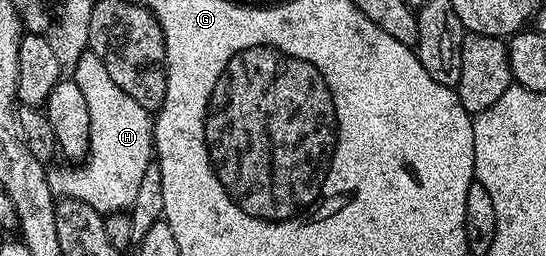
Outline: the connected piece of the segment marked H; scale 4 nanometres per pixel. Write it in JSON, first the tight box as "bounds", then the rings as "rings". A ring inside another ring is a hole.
{"bounds":[51,51,155,214],"rings":[[[82,51],[77,64],[71,69],[71,79],[79,86],[79,90],[83,90],[83,98],[91,114],[89,154],[80,166],[65,166],[69,168],[52,173],[51,187],[54,193],[71,200],[87,202],[87,206],[102,214],[132,209],[132,204],[145,184],[145,175],[149,168],[151,172],[155,160],[154,117],[150,109],[139,106],[135,98],[123,94],[123,90],[111,82],[107,66],[99,62],[94,52]]]}

